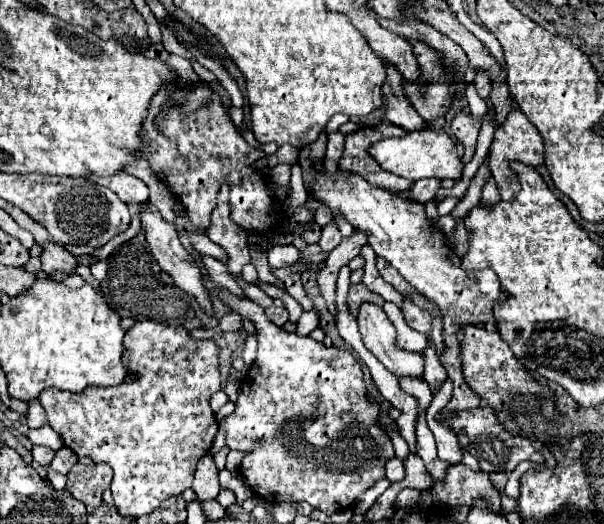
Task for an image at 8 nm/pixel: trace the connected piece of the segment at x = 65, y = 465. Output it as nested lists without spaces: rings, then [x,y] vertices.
[[[61,448],[61,450],[55,454],[55,458],[49,462],[49,468],[55,470],[55,472],[59,472],[59,474],[67,474],[75,462],[77,462],[75,454],[69,452],[69,448]]]

